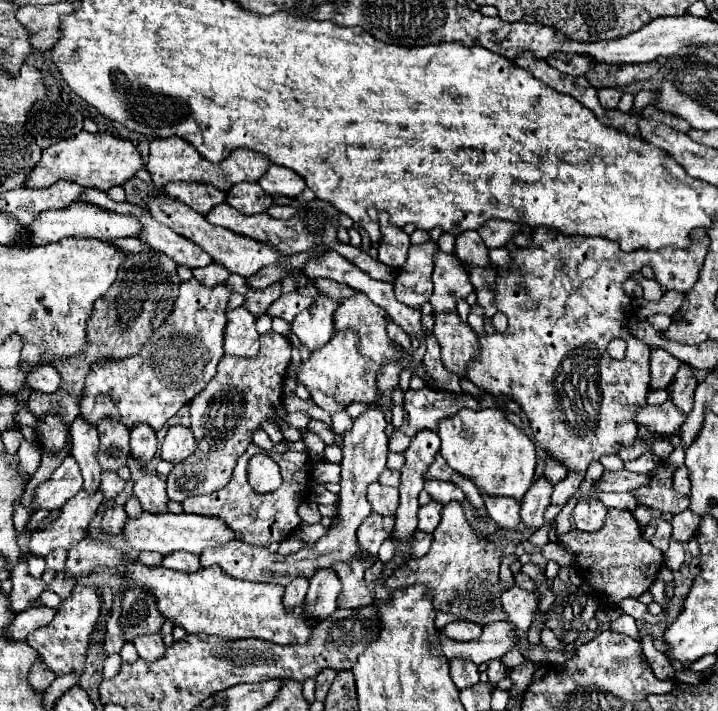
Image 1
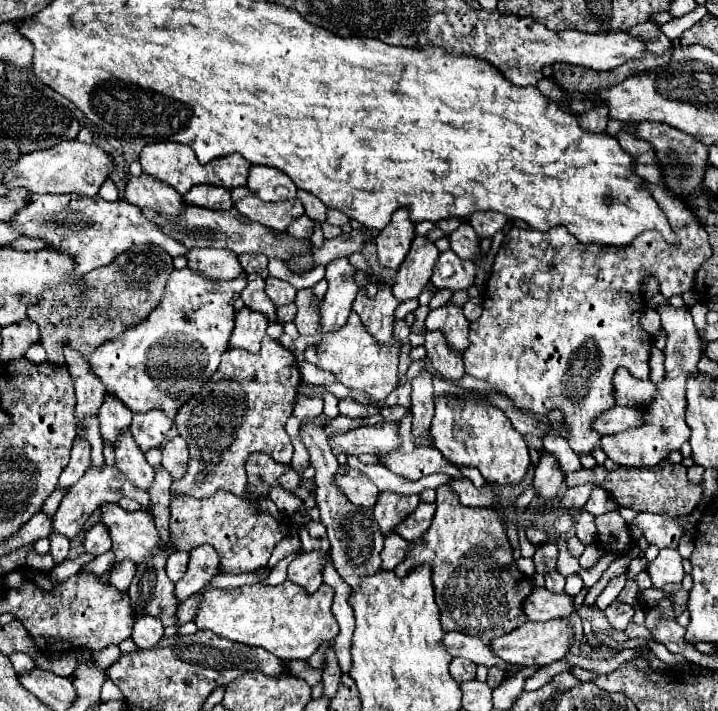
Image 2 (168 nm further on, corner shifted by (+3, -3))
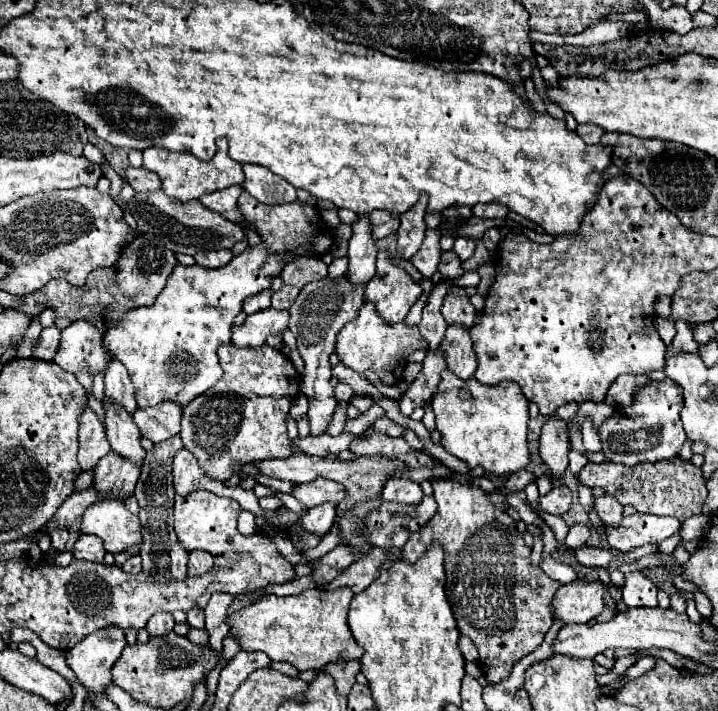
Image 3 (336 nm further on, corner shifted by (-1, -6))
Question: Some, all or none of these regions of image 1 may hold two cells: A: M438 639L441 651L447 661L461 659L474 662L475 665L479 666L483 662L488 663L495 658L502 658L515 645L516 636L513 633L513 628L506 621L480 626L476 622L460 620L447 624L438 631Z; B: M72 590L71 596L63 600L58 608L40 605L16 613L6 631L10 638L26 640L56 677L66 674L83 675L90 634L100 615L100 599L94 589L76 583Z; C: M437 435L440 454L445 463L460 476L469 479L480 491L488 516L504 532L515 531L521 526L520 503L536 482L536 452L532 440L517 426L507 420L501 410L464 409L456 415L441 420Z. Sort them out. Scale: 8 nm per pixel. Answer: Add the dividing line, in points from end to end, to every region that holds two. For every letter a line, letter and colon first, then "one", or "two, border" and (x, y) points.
A: two, border (482, 626), (480, 635), (476, 639), (469, 641), (458, 641), (446, 637), (439, 631)
B: two, border (57, 608), (53, 618), (45, 625), (33, 630), (26, 639)
C: two, border (480, 492), (483, 491), (494, 496), (509, 496), (520, 502)

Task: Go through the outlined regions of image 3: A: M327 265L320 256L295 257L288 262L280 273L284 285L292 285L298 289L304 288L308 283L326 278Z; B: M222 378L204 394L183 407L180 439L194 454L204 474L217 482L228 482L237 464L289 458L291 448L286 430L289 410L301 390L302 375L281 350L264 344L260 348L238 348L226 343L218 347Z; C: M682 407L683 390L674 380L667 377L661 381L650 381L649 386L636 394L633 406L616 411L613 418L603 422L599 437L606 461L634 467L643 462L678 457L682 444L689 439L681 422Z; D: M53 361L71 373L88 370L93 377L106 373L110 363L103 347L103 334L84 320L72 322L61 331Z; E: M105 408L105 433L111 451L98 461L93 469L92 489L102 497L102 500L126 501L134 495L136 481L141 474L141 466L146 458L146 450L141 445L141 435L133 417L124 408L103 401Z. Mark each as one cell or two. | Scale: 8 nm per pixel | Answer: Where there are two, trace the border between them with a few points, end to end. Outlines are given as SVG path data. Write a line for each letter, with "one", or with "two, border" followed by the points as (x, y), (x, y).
A: one
B: one
C: one
D: one
E: two, border (111, 451), (113, 450), (121, 457), (129, 459), (140, 467)

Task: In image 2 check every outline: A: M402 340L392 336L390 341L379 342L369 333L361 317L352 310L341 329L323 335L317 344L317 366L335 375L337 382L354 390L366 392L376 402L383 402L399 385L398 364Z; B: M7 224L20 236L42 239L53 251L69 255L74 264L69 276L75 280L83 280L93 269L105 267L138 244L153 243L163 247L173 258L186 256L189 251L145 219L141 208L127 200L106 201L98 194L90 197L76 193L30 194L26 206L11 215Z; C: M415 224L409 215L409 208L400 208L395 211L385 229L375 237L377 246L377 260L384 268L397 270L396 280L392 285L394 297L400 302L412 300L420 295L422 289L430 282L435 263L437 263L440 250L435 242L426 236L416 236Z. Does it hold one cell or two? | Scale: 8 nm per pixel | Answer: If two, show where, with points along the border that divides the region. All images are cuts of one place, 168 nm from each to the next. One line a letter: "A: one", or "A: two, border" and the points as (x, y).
A: one
B: one
C: two, border (415, 235), (406, 253), (397, 270)

